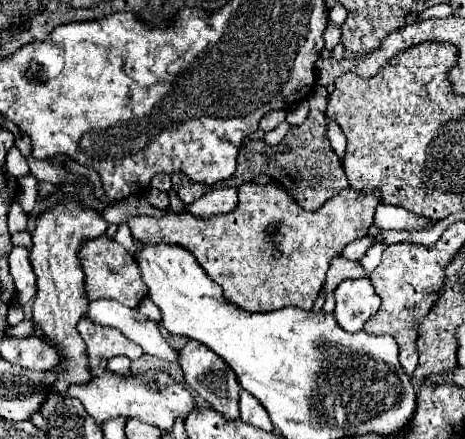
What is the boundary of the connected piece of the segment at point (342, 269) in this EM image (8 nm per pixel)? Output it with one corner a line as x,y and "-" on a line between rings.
336,256
332,262
330,262
330,270
328,270
328,276
326,276
326,284
324,284
324,292
332,292
342,280
346,278
364,278
364,268
352,260
346,260
344,256

